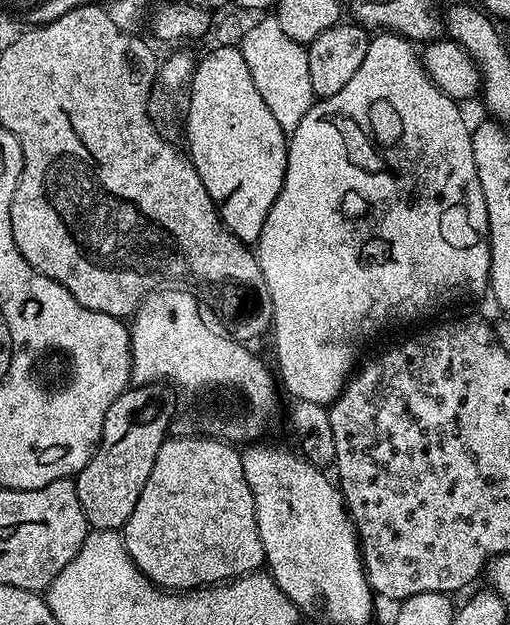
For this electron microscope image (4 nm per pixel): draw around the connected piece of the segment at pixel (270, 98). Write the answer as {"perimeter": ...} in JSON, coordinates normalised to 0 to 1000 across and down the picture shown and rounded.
{"perimeter":[[[508,27],[500,38],[486,42],[476,53],[473,80],[480,91],[480,104],[488,104],[488,123],[496,123],[496,136],[504,136],[504,149],[512,149],[512,162],[527,168],[527,181],[535,181],[543,200],[559,213],[569,213],[590,200],[590,187],[606,181],[606,174],[622,163],[614,149],[614,128],[606,125],[606,91],[596,70],[575,66],[543,40],[537,27]]]}

